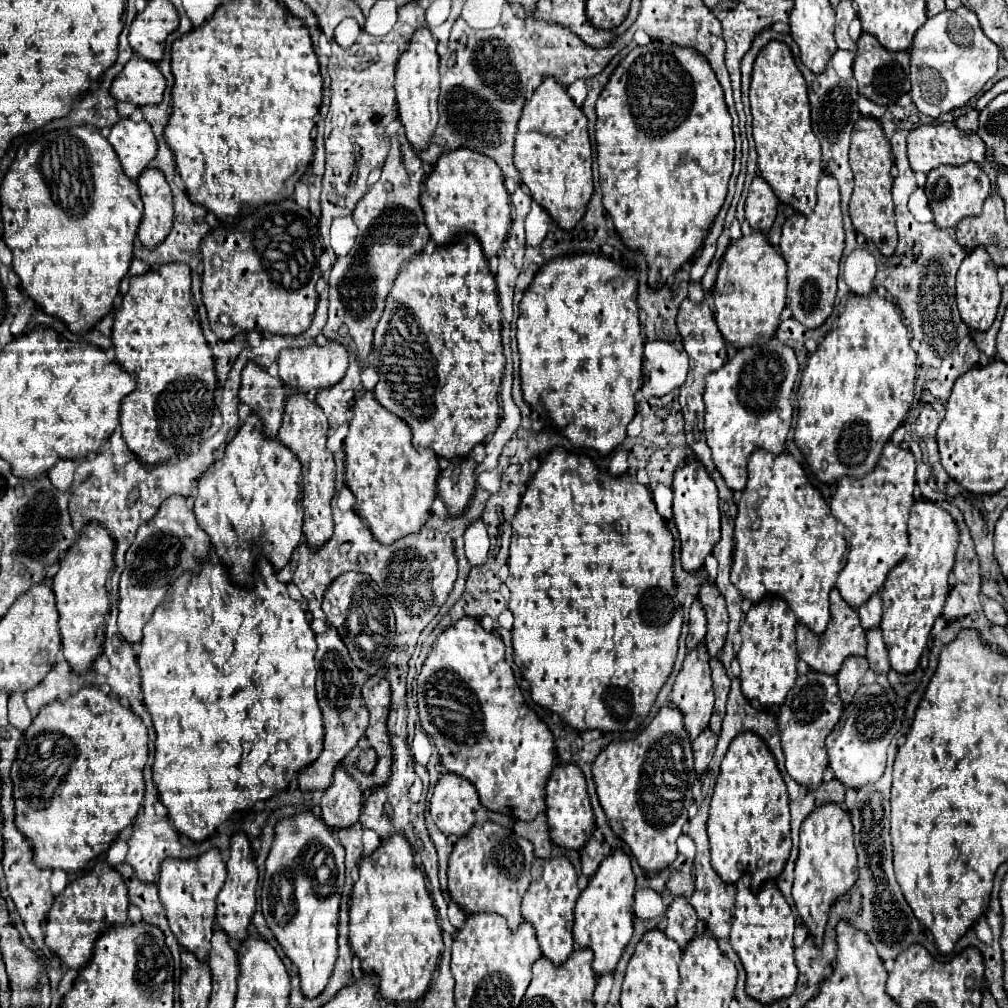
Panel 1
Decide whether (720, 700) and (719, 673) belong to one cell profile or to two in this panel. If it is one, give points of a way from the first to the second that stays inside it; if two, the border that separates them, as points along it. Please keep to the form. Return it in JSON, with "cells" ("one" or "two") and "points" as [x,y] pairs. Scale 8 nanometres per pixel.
{"cells":"one","points":[[719,686]]}

